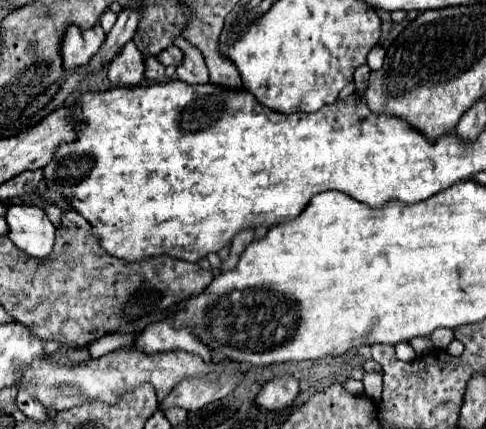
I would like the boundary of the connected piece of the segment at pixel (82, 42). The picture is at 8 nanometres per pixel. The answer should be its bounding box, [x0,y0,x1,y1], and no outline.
[60,25,106,71]

